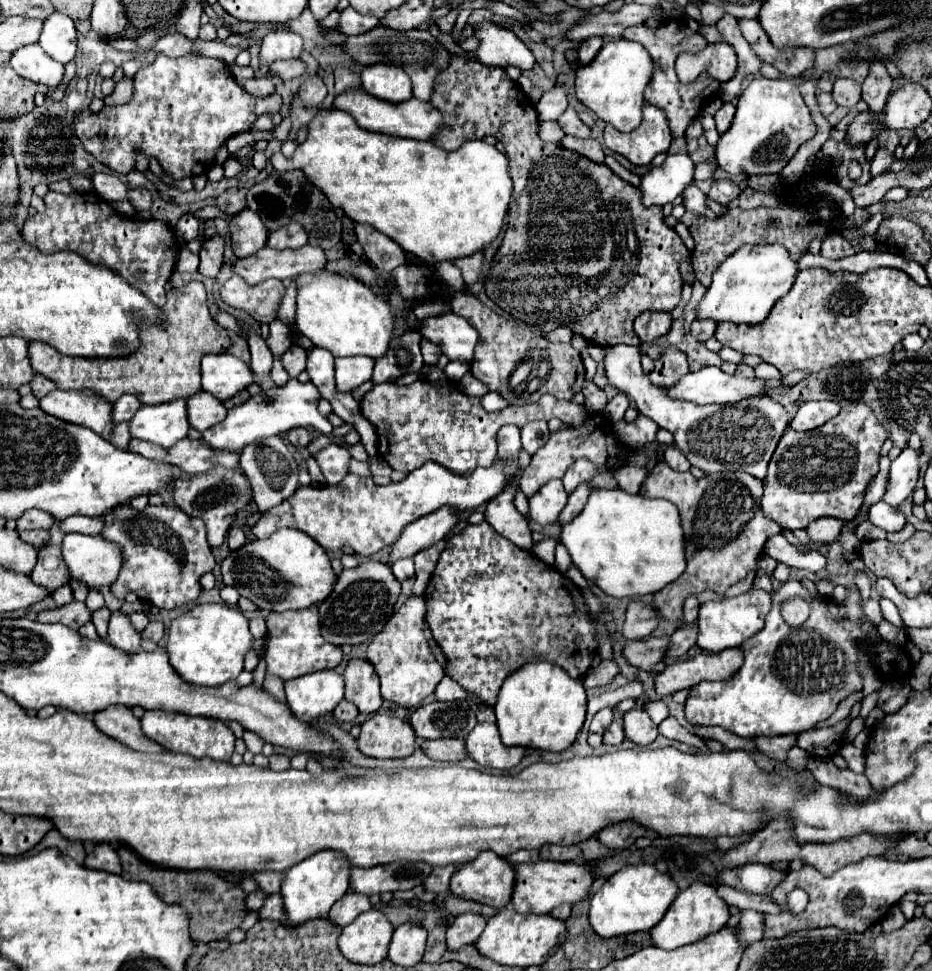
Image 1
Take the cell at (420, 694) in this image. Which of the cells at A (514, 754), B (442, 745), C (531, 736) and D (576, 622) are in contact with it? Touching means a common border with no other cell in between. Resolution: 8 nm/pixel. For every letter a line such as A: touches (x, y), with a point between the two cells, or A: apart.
A: apart
B: apart
C: apart
D: touches (426, 609)

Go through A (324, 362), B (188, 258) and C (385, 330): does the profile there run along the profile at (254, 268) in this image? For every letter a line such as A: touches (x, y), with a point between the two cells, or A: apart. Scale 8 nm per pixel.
A: apart
B: apart
C: touches (310, 272)

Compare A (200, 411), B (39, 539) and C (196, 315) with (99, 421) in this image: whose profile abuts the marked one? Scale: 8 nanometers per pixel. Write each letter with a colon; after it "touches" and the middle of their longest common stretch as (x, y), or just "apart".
A: apart
B: apart
C: touches (89, 390)

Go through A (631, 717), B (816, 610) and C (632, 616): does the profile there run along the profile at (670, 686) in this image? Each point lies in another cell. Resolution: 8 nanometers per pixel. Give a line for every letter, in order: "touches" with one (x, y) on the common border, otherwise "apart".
A: apart
B: touches (724, 678)
C: apart

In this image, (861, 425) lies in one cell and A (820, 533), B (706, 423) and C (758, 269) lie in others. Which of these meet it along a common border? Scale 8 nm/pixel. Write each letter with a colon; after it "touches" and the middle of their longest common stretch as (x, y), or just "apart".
A: touches (825, 516)
B: touches (773, 453)
C: apart

